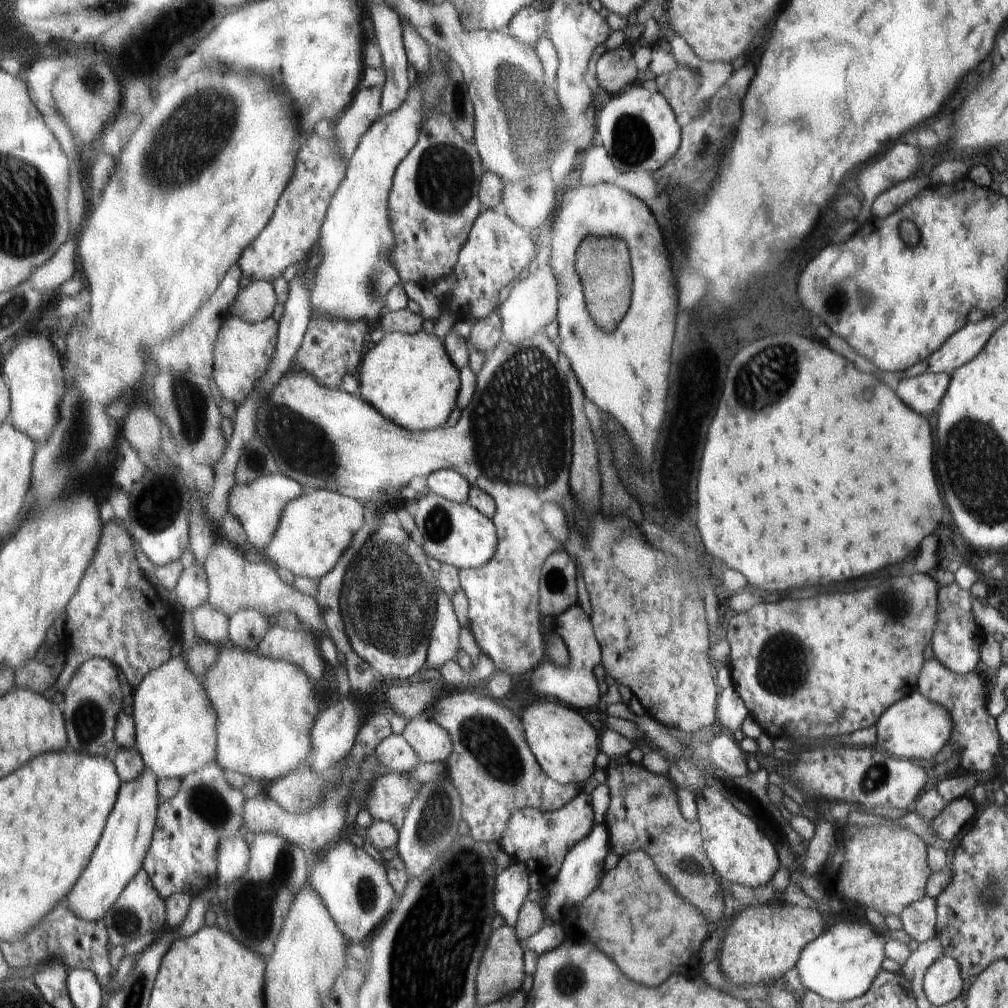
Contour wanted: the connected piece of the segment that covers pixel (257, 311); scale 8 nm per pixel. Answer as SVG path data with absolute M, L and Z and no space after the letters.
M251 281L238 293L237 315L242 320L257 323L272 317L276 293L271 282Z

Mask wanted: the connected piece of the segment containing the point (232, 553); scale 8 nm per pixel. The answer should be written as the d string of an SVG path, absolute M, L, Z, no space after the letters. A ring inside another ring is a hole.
M224 541L218 542L212 548L209 558L204 564L205 572L208 574L210 606L218 609L218 612L225 613L231 617L235 612L242 609L256 609L264 616L277 615L280 612L292 611L302 626L319 640L322 636L329 636L329 630L322 616L319 604L313 596L302 594L298 589L286 586L276 570L270 566L270 562L250 562L246 560L238 548L226 546Z

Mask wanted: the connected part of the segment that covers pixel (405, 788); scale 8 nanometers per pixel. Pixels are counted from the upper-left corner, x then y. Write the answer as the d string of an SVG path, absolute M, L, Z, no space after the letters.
M410 773L379 774L373 780L366 810L374 821L389 822L399 831L421 786Z

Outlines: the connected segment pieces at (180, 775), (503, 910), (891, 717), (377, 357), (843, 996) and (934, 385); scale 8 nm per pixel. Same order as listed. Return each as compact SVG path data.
M186 608L180 613L181 654L146 675L131 696L135 747L146 768L159 778L184 780L186 775L206 768L210 762L216 762L217 710L209 699L203 680L198 680L185 660L187 650L197 639L192 614L193 611Z
M520 861L510 863L498 876L494 900L498 914L504 918L507 925L516 926L526 894L528 894L526 865Z
M914 690L914 694L894 703L880 716L875 746L898 758L930 761L949 741L952 727L953 721L943 706L930 702Z
M424 330L417 332L416 334L403 333L403 332L384 332L381 340L374 344L373 348L366 350L363 359L360 364L359 378L359 393L360 398L364 399L366 402L370 403L378 412L381 412L389 418L390 421L396 422L396 424L404 427L405 429L410 429L414 431L431 431L438 430L442 428L446 422L448 422L448 416L450 412L454 410L456 406L456 396L458 396L458 388L461 388L460 381L458 380L458 370L454 366L451 360L448 350L445 348L444 342L442 342L435 334L427 334Z
M842 920L834 924L826 933L810 941L801 950L797 968L806 991L819 994L823 999L846 1002L861 997L882 970L882 962L887 958L885 941L880 932L870 924L859 924Z
M924 373L912 378L905 378L898 384L898 398L904 398L904 404L914 408L918 414L930 416L939 408L945 395L951 375L946 373Z

